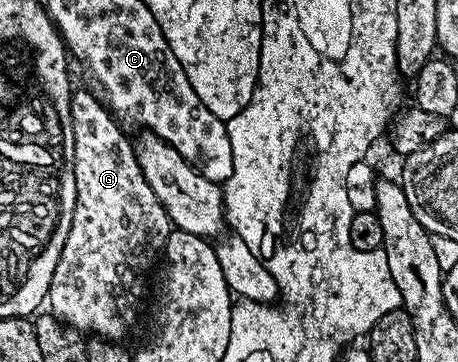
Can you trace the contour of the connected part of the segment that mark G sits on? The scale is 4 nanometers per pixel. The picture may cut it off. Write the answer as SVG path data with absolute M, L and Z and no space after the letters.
M73 90L72 100L70 101L70 121L74 129L74 181L76 182L76 208L74 217L70 225L70 233L66 237L66 245L62 245L62 253L58 257L58 265L54 269L54 277L50 281L50 289L46 300L46 307L51 314L55 315L61 323L72 327L81 333L87 333L89 336L99 337L105 341L120 341L120 338L128 331L128 326L136 319L136 306L140 303L140 294L144 291L144 278L148 275L148 270L152 267L152 262L164 250L164 243L174 228L171 221L168 220L166 209L154 197L154 189L146 181L142 169L136 160L136 149L133 140L124 136L125 128L114 118L111 111L99 98L95 99L88 91Z

